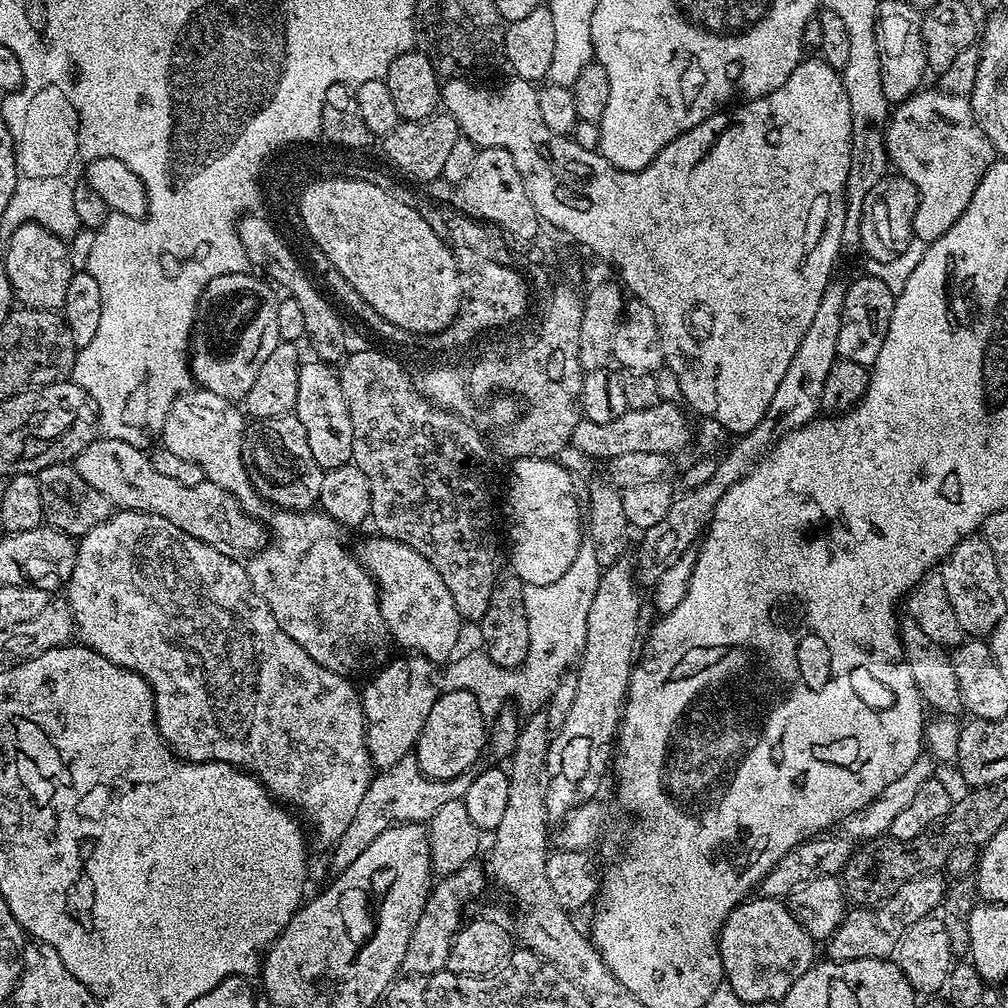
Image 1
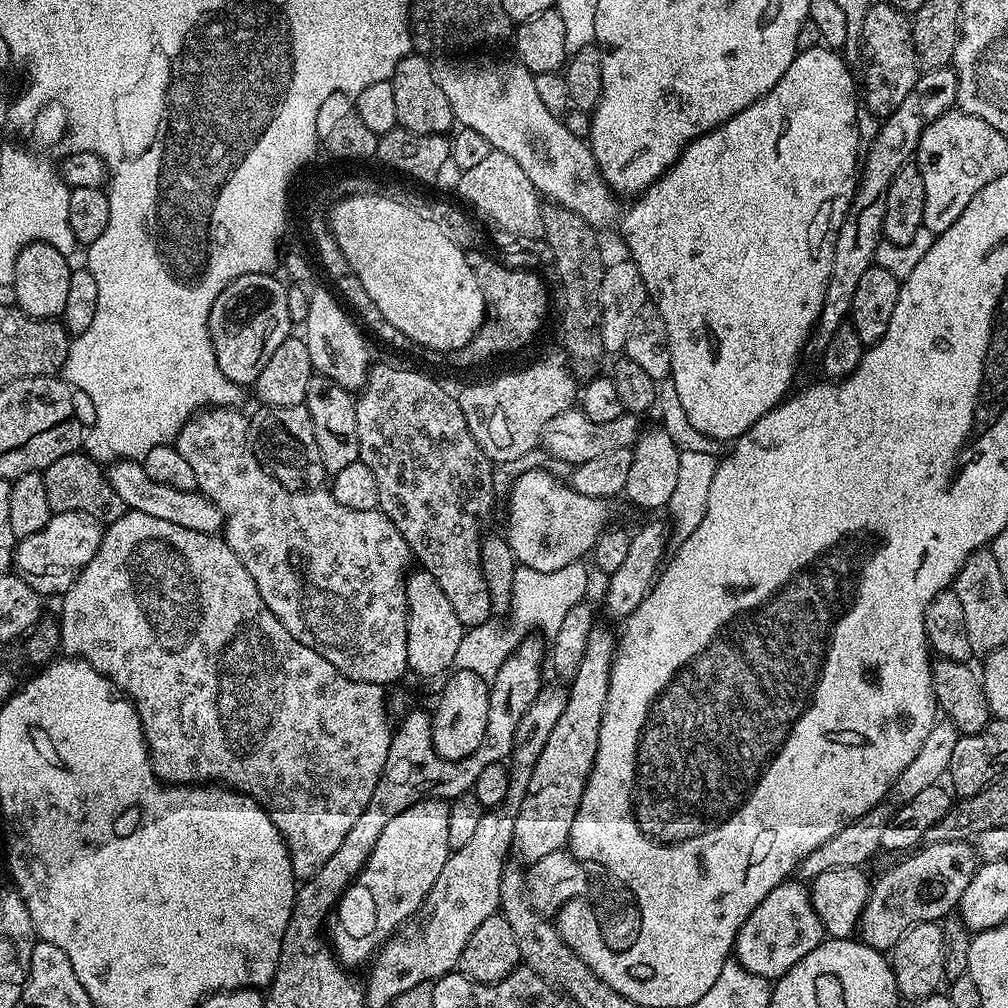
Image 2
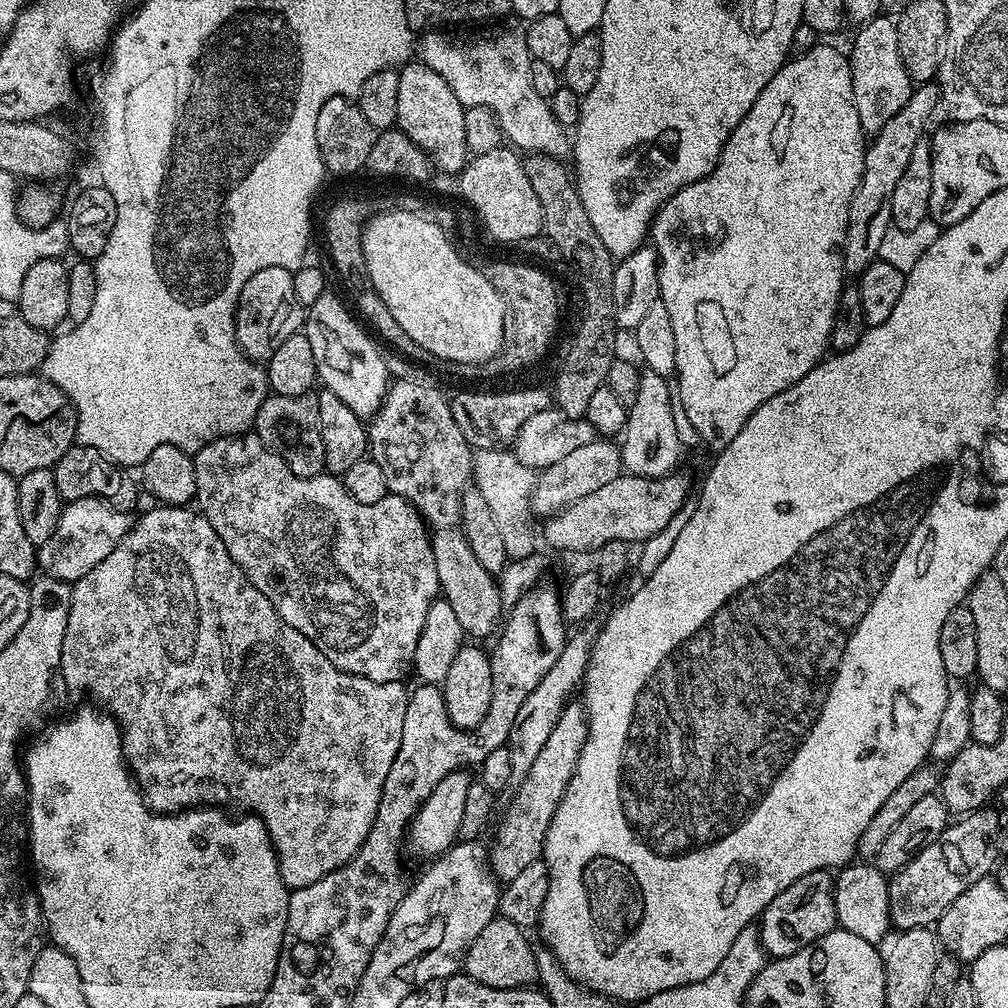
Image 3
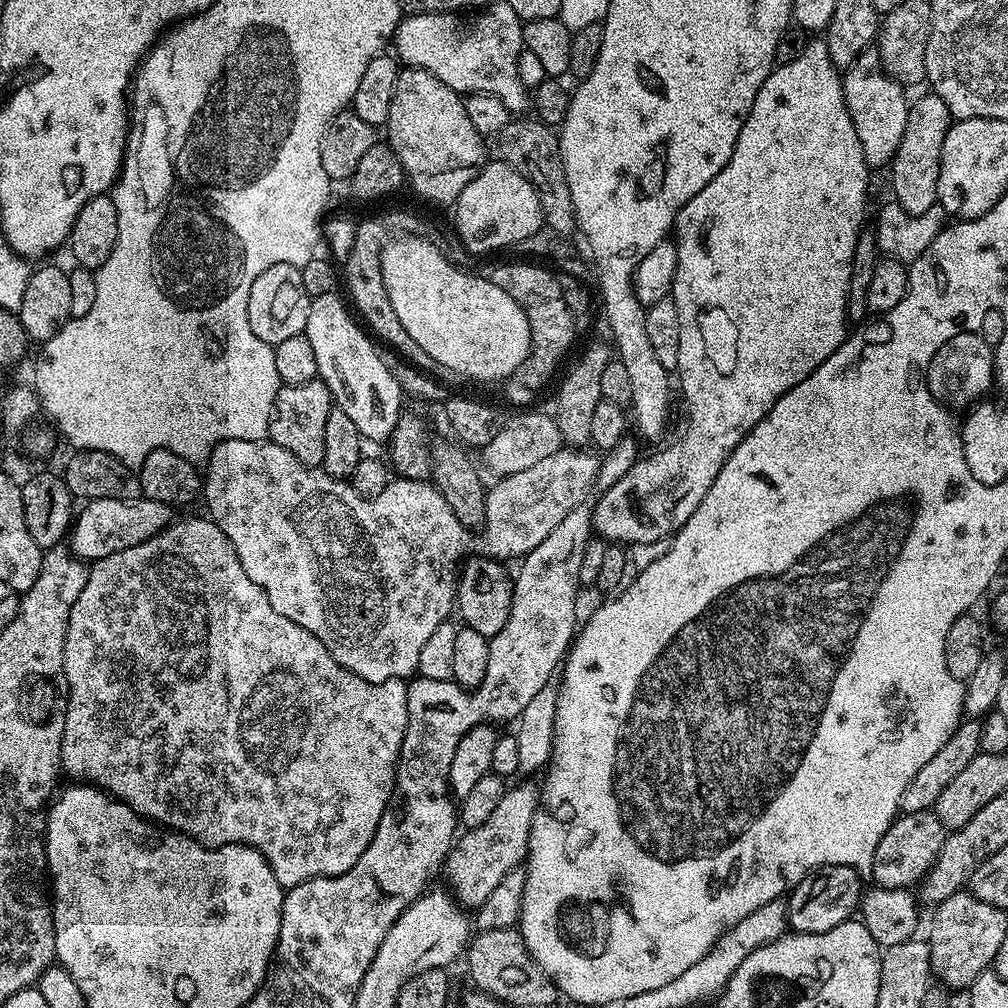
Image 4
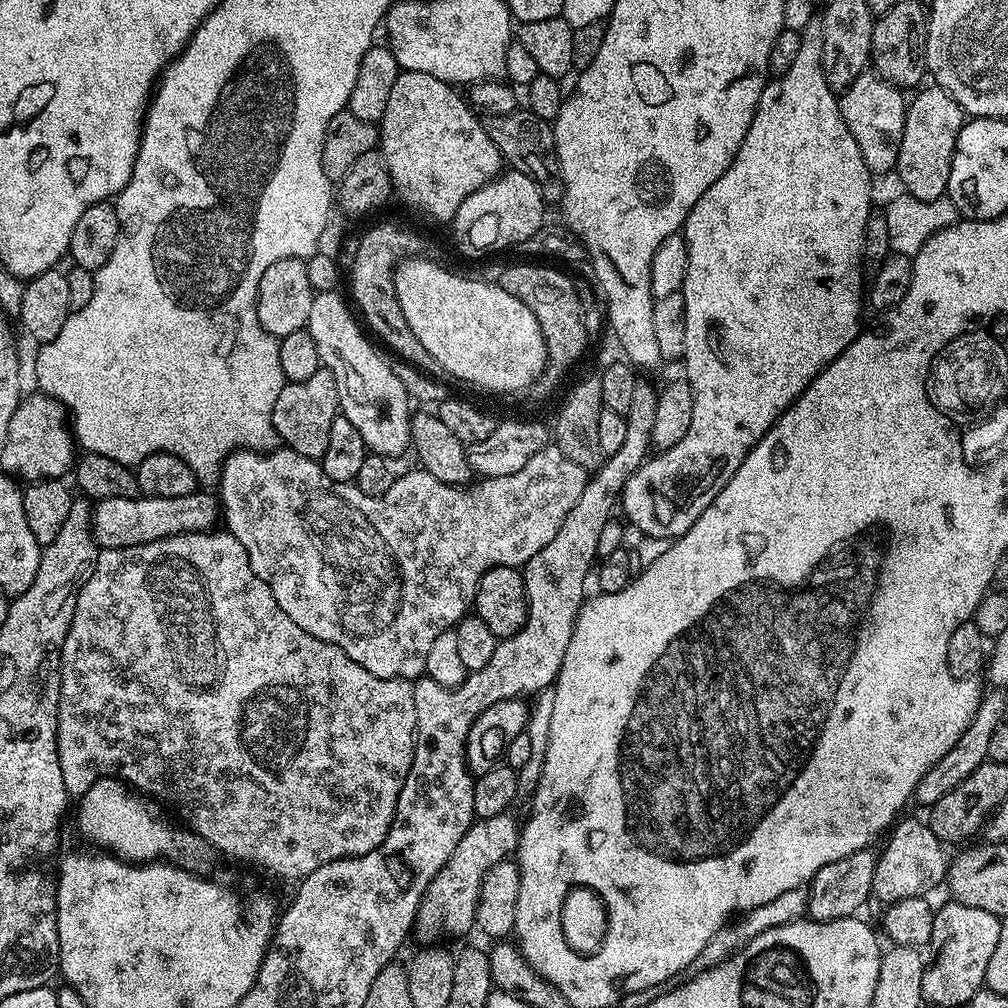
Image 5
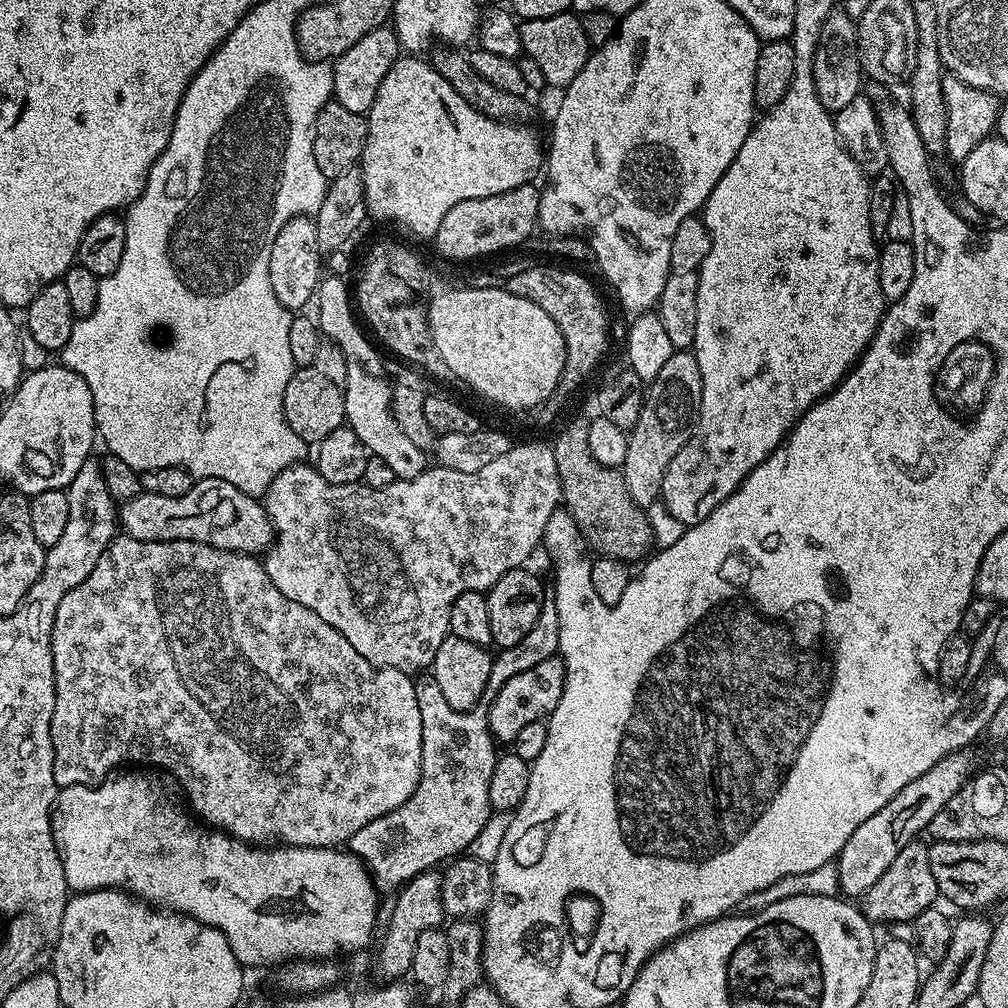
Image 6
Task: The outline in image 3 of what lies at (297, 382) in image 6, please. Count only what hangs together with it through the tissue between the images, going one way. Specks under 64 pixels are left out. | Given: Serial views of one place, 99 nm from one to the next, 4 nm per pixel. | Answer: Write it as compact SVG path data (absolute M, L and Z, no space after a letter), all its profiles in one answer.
M270 394L258 410L254 434L271 452L284 459L286 466L290 466L290 470L298 478L319 476L325 471L320 407L315 395L278 396Z

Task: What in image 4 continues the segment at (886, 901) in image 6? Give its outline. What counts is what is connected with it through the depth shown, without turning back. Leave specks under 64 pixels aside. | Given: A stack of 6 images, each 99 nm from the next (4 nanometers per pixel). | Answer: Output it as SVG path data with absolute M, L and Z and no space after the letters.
M935 811L900 814L882 834L874 850L870 875L871 883L878 888L907 888L919 885L920 881L934 866L944 845L946 829L936 817Z

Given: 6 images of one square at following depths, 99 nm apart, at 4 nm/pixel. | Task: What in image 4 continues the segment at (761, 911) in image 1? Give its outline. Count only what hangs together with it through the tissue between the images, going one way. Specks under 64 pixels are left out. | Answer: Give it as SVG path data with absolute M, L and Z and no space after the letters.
M827 864L809 872L805 880L796 885L787 897L787 927L794 932L818 934L834 930L834 926L853 919L862 895L860 876L861 873L857 869L845 864Z

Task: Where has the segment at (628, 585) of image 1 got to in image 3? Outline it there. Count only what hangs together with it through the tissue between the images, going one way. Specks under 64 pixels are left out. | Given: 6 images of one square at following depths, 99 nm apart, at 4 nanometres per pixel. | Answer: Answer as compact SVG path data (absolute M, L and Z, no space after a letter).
M583 703L565 704L558 722L554 722L554 734L546 738L546 746L542 746L534 766L530 766L530 774L522 778L522 786L514 789L513 796L516 797L509 802L500 825L499 820L495 825L496 841L488 848L488 864L497 881L513 880L525 866L530 866L530 862L543 857L546 830L550 830L554 810L558 810L566 794L566 786L570 786L570 778L574 778L587 733L588 714Z

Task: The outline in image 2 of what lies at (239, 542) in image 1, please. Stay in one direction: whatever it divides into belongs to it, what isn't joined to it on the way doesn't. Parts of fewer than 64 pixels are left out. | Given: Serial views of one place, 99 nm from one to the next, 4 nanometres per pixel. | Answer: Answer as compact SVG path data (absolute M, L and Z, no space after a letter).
M117 460L109 463L106 468L106 475L110 486L122 498L125 509L142 514L150 514L153 518L162 518L162 522L174 522L174 526L186 526L188 530L198 530L199 532L219 533L224 527L224 519L199 490L174 490L174 486L162 486L146 474L143 463L134 460Z

